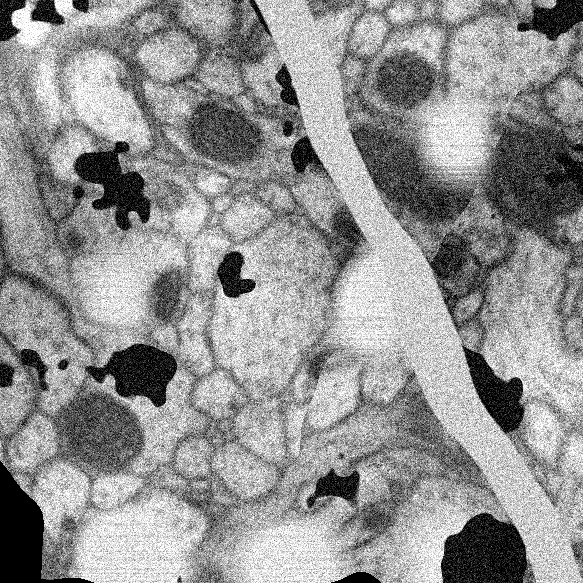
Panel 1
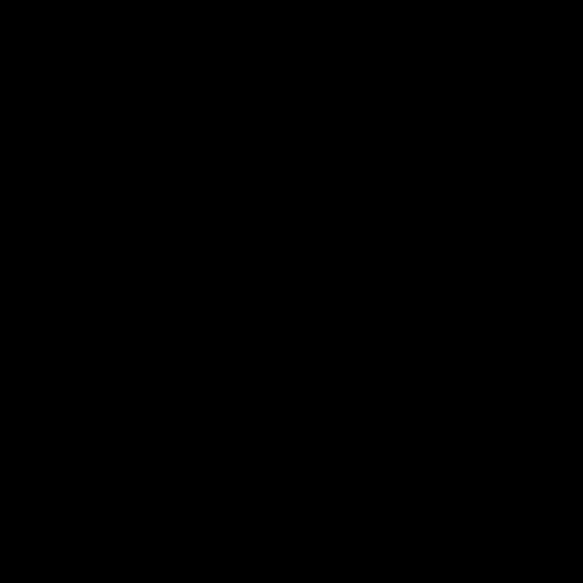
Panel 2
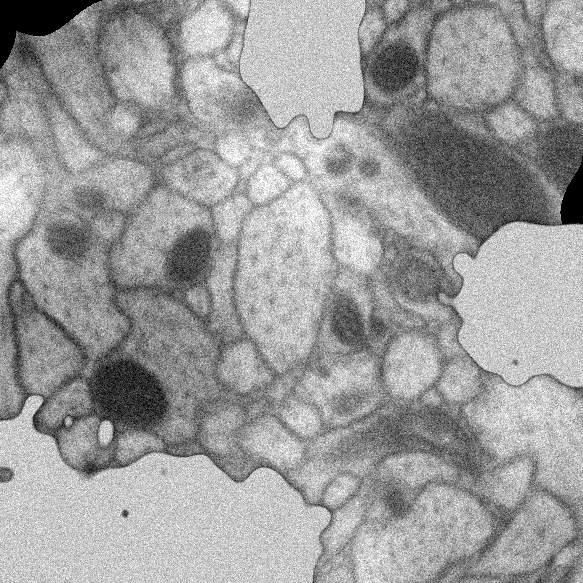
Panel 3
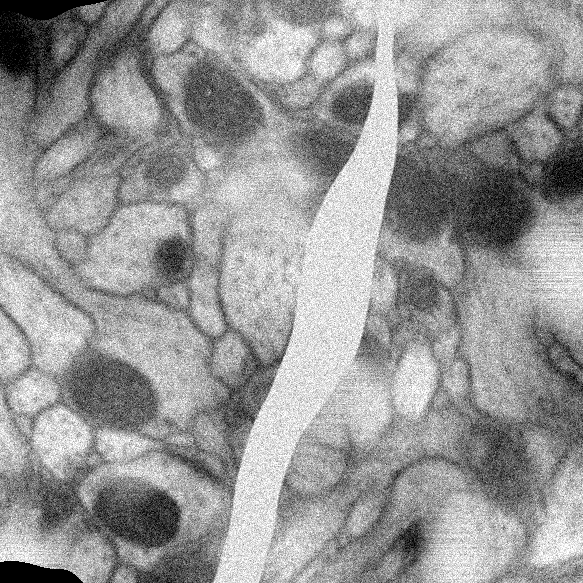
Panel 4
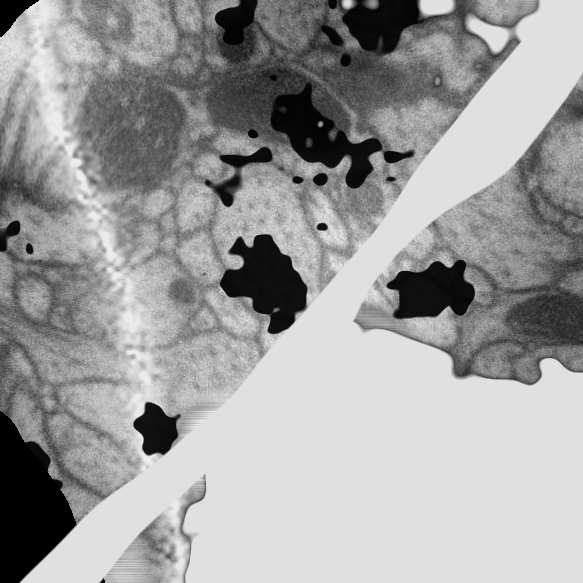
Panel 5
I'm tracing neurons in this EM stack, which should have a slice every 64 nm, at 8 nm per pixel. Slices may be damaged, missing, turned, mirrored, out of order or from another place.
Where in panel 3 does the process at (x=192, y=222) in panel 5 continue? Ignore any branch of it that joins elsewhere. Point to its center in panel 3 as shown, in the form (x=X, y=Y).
(x=266, y=183)

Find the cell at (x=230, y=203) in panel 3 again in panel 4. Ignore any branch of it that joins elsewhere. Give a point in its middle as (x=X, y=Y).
(x=208, y=225)

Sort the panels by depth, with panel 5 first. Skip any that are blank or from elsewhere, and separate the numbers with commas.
5, 4, 1, 3

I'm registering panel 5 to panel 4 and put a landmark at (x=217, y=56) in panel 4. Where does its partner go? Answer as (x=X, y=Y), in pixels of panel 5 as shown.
(x=108, y=67)

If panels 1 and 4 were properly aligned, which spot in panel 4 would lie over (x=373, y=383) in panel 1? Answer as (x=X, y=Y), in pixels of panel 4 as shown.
(x=403, y=392)

